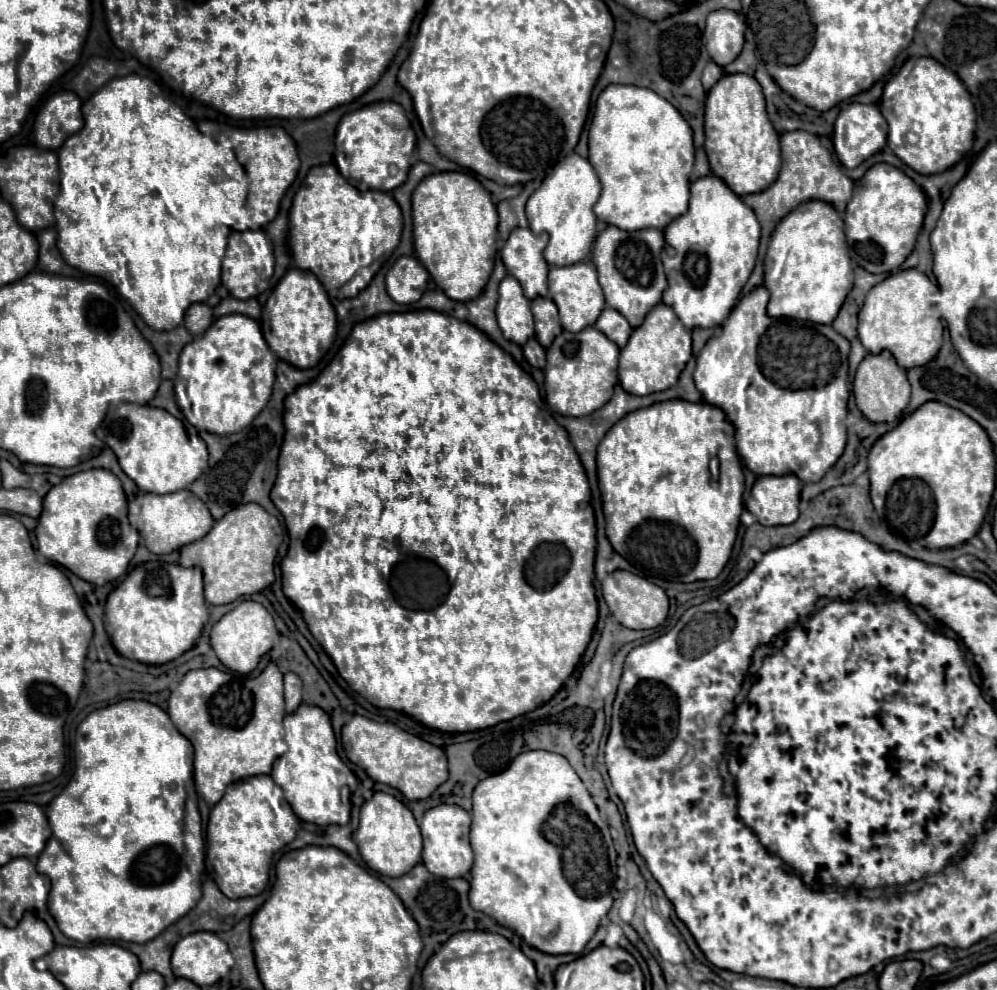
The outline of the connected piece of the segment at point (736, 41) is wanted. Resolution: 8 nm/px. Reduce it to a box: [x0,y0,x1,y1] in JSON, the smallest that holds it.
[702,10,744,66]

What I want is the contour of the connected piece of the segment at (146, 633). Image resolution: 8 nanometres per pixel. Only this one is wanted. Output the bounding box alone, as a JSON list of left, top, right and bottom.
[104,562,208,664]

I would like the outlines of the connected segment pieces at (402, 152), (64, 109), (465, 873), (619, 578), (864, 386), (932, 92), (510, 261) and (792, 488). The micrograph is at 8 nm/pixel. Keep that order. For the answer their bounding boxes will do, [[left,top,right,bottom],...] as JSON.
[[334,102,416,192],[34,92,82,150],[420,804,472,878],[602,570,670,630],[852,352,910,422],[880,57,976,174],[500,228,548,298],[746,474,802,526]]

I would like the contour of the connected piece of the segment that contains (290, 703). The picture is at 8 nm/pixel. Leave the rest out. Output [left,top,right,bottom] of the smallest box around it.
[284,674,304,714]

